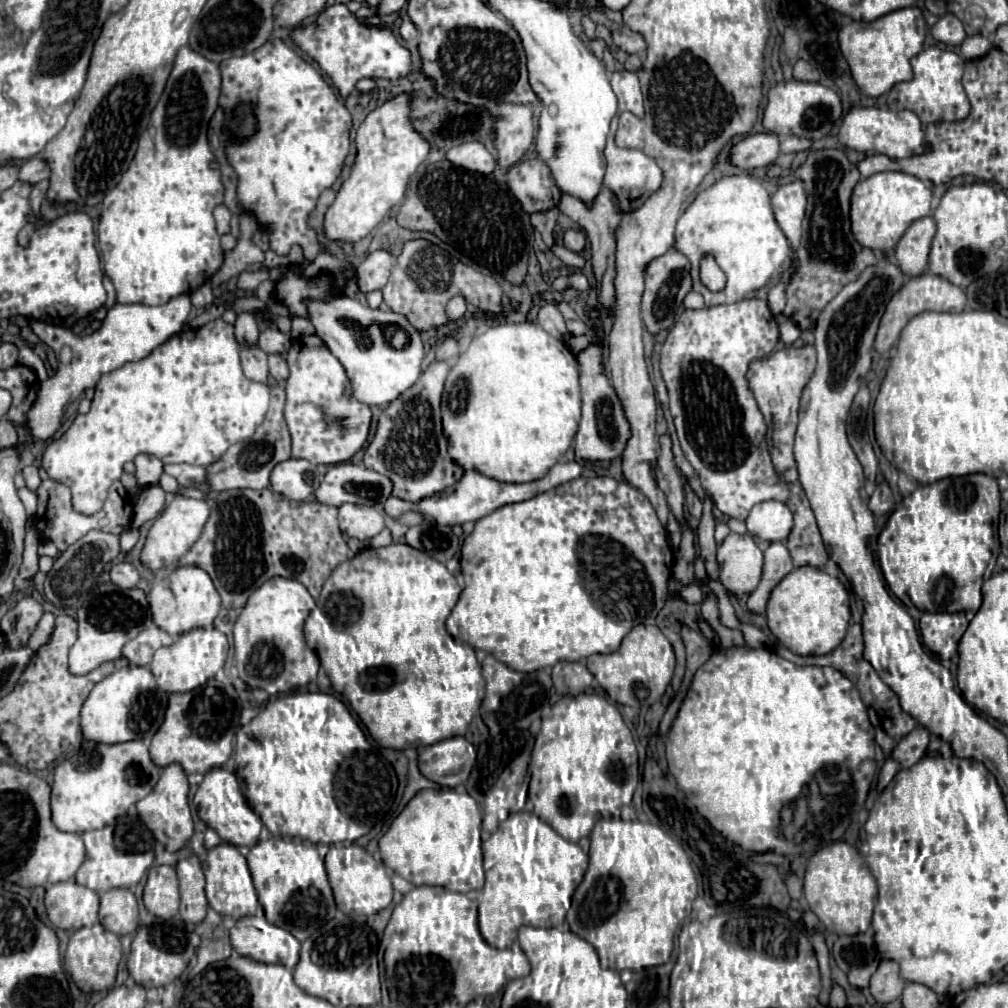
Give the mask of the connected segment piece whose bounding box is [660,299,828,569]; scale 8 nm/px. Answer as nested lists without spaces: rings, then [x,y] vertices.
[[[744,299],[732,305],[716,305],[704,307],[700,311],[686,309],[678,321],[672,325],[660,353],[660,371],[670,395],[670,413],[674,417],[676,433],[682,445],[682,451],[694,471],[700,477],[704,491],[712,497],[714,507],[724,511],[724,515],[744,521],[750,509],[756,503],[776,499],[790,507],[794,513],[794,529],[786,539],[786,547],[792,555],[794,567],[812,565],[822,569],[828,561],[826,547],[820,539],[820,531],[816,525],[816,517],[808,505],[806,495],[796,495],[794,487],[780,481],[780,475],[774,471],[772,461],[768,457],[766,447],[766,423],[754,401],[754,395],[746,381],[748,365],[754,359],[762,359],[770,355],[778,345],[778,323],[762,299]]]

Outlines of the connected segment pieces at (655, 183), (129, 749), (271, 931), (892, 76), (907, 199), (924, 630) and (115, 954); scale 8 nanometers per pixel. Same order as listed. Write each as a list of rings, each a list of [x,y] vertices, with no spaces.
[[[610,133],[608,137],[608,145],[606,145],[606,177],[604,177],[604,185],[608,189],[612,189],[620,201],[622,211],[636,211],[662,183],[662,173],[660,167],[656,165],[656,161],[652,161],[652,157],[648,157],[642,151],[634,151],[634,149],[620,149],[614,143],[614,133]]]
[[[84,741],[76,757],[60,760],[53,765],[58,766],[52,766],[51,769],[52,775],[54,774],[50,796],[52,823],[60,831],[72,831],[72,833],[102,829],[110,825],[114,819],[126,815],[130,805],[140,801],[154,789],[160,773],[160,769],[148,755],[148,747],[142,741],[126,741],[118,745],[100,745],[94,741]]]
[[[262,911],[238,919],[230,929],[230,943],[236,953],[260,963],[278,963],[288,969],[298,963],[298,939],[286,929],[268,923]]]
[[[906,7],[892,11],[874,23],[852,21],[844,25],[838,33],[838,43],[860,91],[864,95],[878,97],[890,91],[896,83],[912,79],[914,73],[910,67],[910,59],[922,51],[924,37],[926,37],[926,23],[922,11],[918,7]]]
[[[884,171],[876,173],[868,179],[862,179],[852,193],[852,233],[860,245],[868,249],[894,249],[904,231],[916,221],[930,215],[932,191],[918,177],[900,173],[900,171]]]
[[[924,612],[918,622],[921,641],[940,659],[950,659],[956,655],[958,641],[964,635],[966,627],[968,619],[964,612]]]
[[[96,923],[94,927],[82,927],[72,933],[64,953],[64,967],[70,973],[72,981],[78,985],[78,989],[82,989],[84,993],[92,993],[114,987],[120,959],[122,959],[120,937],[104,929],[100,923]]]

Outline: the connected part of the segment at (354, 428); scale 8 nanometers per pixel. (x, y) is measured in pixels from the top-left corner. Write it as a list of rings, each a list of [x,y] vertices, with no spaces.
[[[304,335],[300,339],[294,339],[292,349],[288,351],[288,367],[290,367],[290,377],[286,379],[284,417],[292,435],[292,457],[312,461],[314,465],[318,463],[334,465],[334,463],[350,461],[368,441],[372,411],[366,403],[360,403],[352,395],[350,381],[346,377],[342,363],[330,353],[330,349],[324,345],[324,341],[318,335]]]

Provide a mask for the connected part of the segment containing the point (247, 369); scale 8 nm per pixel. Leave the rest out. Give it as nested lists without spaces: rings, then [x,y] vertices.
[[[240,347],[240,359],[244,375],[252,381],[268,381],[268,355],[260,347]]]

